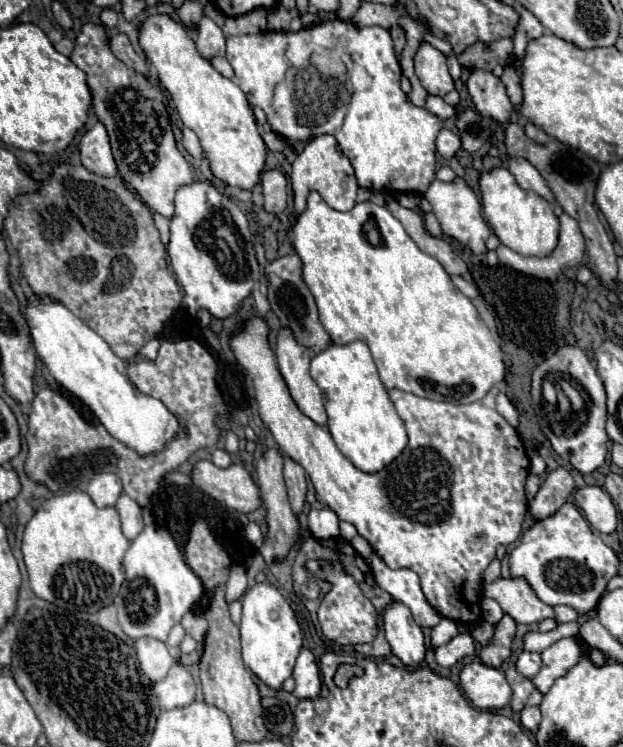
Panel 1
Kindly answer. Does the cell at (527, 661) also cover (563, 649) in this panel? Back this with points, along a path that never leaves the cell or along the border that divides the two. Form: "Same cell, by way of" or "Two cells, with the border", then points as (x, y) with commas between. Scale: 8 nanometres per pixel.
Two cells, with the border (532, 679), (534, 679), (534, 676), (536, 676), (536, 674), (540, 671), (540, 668), (542, 667), (541, 654)

